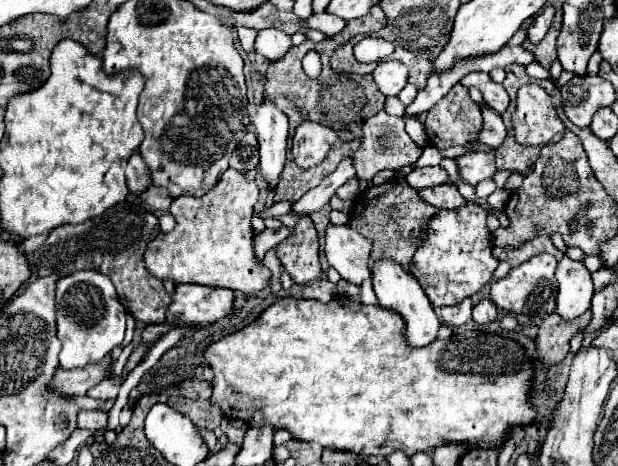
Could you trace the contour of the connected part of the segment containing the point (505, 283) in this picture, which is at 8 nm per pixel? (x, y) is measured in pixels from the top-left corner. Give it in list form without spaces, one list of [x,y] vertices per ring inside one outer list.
[[[538,254],[528,262],[514,266],[506,278],[494,280],[490,286],[490,298],[498,308],[510,310],[514,314],[526,314],[526,316],[536,316],[540,312],[550,314],[556,308],[556,294],[558,294],[558,282],[554,270],[556,270],[556,258],[552,254]]]

